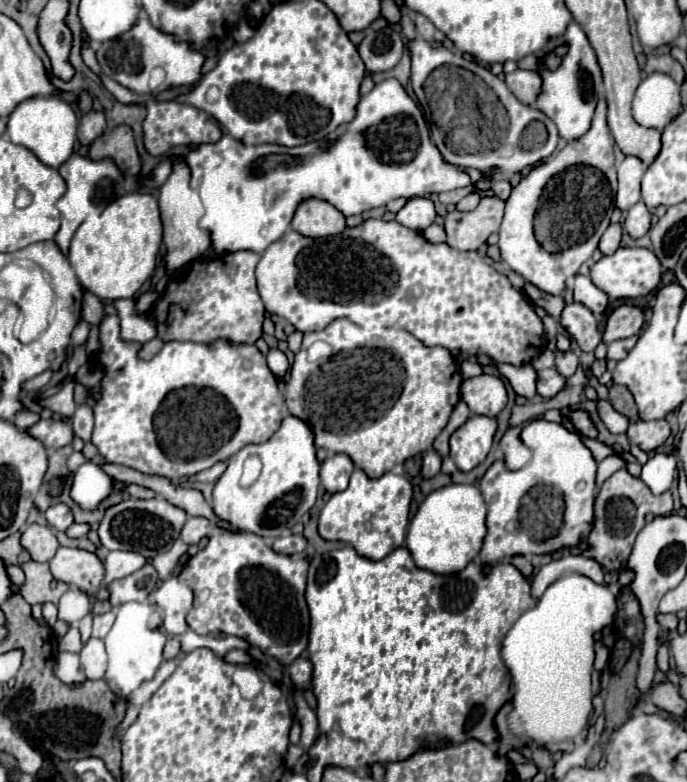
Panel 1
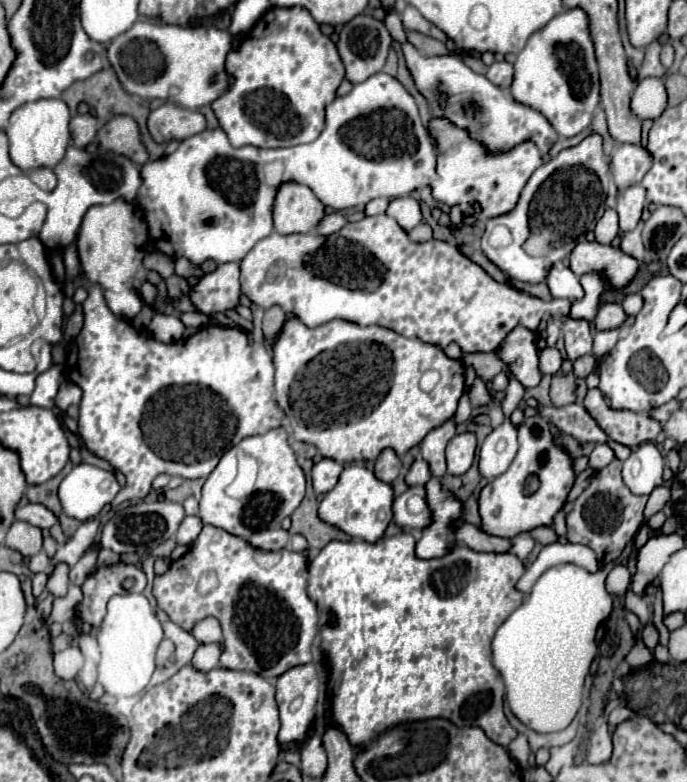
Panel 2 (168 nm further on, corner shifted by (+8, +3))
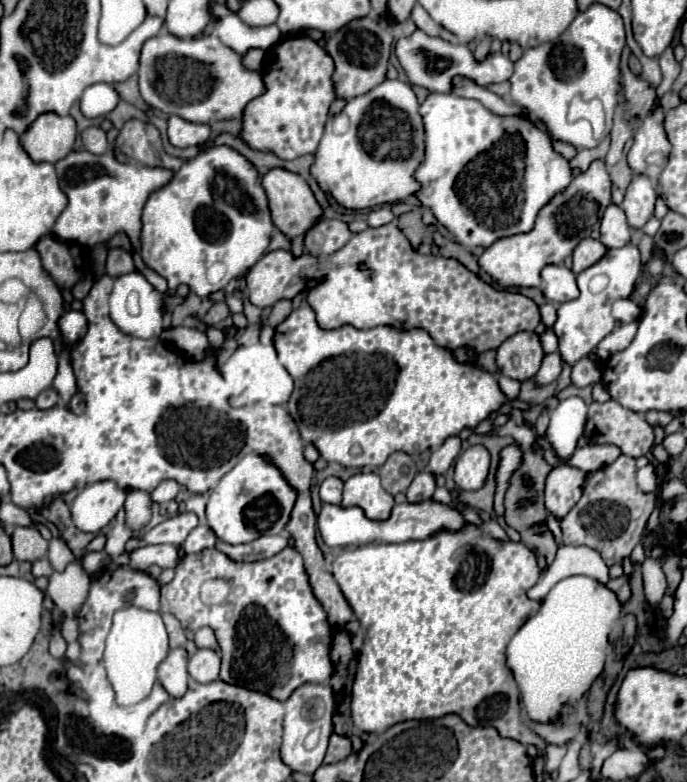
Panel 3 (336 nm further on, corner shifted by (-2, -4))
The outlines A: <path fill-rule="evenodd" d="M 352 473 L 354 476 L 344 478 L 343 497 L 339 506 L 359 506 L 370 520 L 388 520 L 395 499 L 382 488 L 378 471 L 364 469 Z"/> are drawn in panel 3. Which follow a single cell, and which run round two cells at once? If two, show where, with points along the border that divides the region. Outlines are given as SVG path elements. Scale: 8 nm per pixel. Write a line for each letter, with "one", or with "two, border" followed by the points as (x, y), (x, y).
A: one

